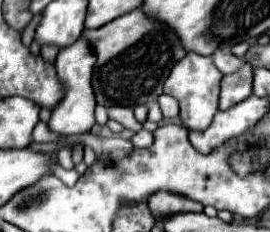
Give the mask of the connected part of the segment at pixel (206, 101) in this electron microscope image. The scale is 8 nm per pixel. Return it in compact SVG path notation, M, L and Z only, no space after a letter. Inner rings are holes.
M189 52L181 62L177 62L177 66L173 66L169 78L165 80L163 92L177 98L179 118L181 118L183 126L187 126L189 130L205 130L211 124L211 120L217 112L221 78L223 78L223 74L217 70L217 66L213 64L213 60L209 56L199 56L199 54Z

